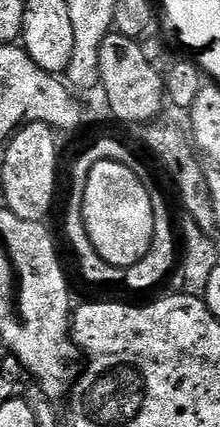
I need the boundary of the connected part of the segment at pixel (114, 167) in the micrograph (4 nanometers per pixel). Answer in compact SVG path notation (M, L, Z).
M98 158L89 169L87 189L83 193L81 212L91 237L91 245L116 267L127 268L143 261L155 233L155 217L149 196L150 188L131 169L128 162Z

